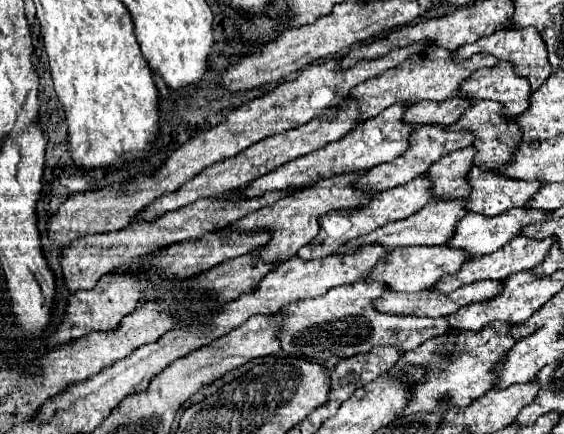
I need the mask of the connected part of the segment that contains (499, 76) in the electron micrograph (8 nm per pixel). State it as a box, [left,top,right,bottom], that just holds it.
[458,63,530,115]

